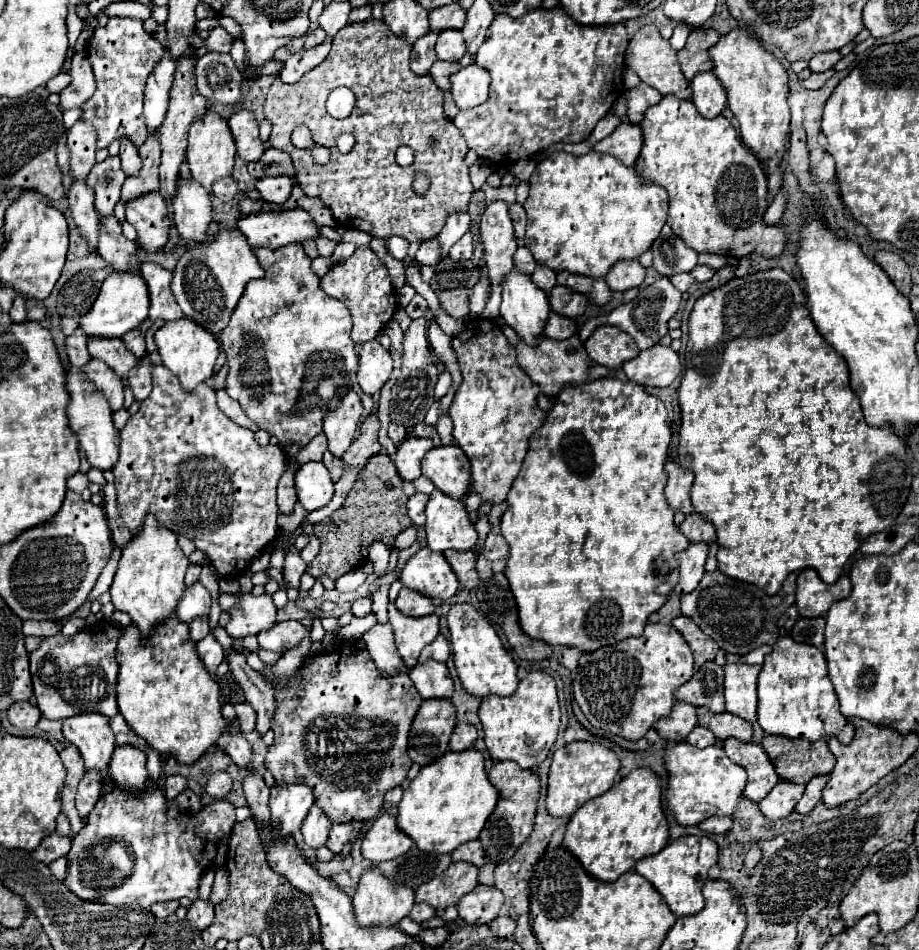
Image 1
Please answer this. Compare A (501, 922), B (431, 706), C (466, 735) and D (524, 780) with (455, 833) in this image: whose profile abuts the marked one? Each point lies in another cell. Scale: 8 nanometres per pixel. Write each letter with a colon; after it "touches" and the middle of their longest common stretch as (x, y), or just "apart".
A: apart
B: touches (435, 759)
C: touches (460, 751)
D: touches (494, 806)

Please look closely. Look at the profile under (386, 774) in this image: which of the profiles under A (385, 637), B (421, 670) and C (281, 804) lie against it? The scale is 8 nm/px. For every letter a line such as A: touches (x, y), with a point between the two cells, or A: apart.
A: touches (379, 669)
B: touches (414, 685)
C: touches (300, 783)

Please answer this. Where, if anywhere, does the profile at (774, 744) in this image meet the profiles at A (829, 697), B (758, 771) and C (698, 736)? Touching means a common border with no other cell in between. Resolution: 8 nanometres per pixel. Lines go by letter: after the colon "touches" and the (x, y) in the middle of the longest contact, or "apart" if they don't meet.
A: touches (796, 738)
B: touches (770, 761)
C: apart

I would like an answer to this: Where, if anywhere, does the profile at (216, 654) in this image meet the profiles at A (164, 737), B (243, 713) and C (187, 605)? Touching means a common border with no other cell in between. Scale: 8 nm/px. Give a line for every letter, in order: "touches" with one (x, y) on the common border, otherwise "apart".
A: touches (202, 660)
B: apart
C: apart

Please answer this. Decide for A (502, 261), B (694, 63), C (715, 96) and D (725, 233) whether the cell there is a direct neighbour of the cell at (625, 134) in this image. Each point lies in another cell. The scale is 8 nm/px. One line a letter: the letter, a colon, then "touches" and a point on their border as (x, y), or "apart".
A: apart
B: apart
C: apart
D: touches (642, 144)

